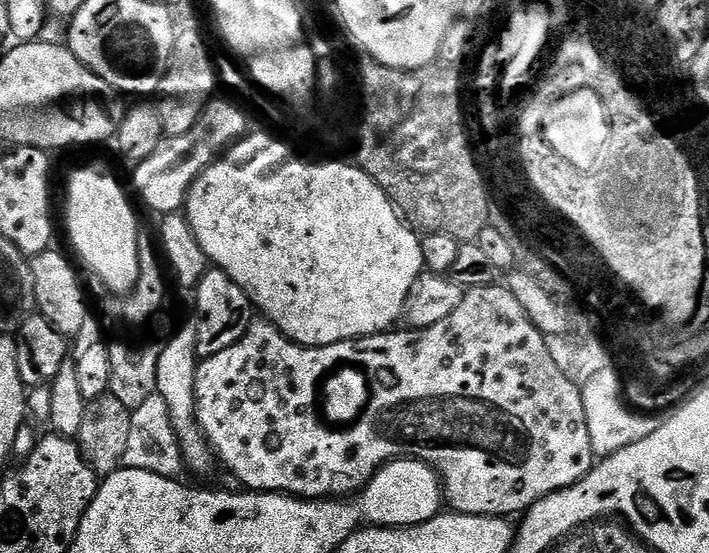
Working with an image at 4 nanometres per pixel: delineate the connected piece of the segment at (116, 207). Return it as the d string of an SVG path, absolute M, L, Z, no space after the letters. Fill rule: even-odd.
M80 168L68 180L68 236L80 255L80 260L105 284L112 294L126 294L138 282L138 246L141 237L136 236L136 212L126 193L112 176L96 168Z

